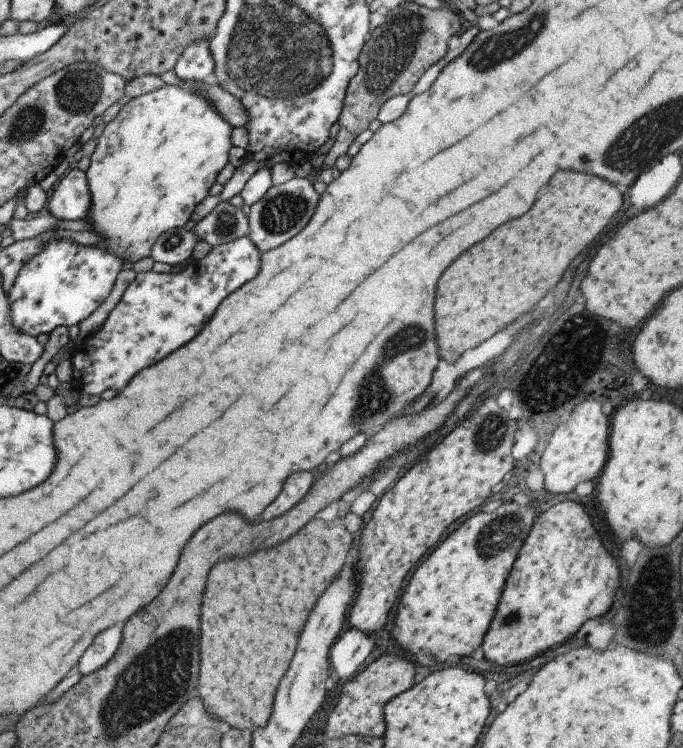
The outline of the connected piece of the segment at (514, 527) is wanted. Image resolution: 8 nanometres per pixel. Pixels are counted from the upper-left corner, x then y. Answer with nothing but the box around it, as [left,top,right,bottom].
[391,502,535,666]

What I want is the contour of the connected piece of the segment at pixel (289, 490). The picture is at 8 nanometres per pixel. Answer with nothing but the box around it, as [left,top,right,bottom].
[261,472,313,520]

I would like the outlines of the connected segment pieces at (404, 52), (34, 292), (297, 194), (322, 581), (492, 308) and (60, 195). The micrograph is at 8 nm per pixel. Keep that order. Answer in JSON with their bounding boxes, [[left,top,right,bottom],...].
[[320,1,461,168],[5,238,122,338],[248,176,319,253],[197,517,351,732],[433,172,621,363],[48,169,91,219]]

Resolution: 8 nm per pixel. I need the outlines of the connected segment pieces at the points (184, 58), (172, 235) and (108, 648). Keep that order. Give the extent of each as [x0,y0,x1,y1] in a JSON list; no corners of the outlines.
[[173,40,215,82],[149,228,198,267],[77,624,123,676]]

